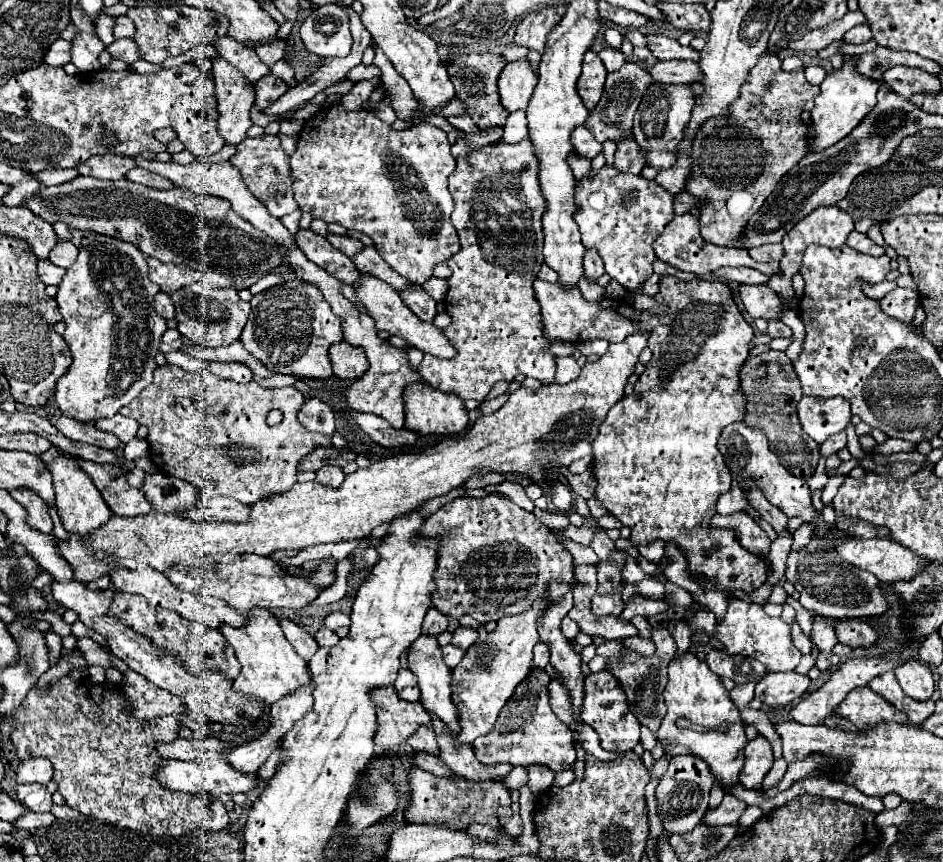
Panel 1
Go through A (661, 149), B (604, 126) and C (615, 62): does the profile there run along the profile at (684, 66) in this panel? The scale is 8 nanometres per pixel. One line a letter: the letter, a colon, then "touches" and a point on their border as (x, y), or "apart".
A: touches (671, 83)
B: touches (649, 74)
C: apart

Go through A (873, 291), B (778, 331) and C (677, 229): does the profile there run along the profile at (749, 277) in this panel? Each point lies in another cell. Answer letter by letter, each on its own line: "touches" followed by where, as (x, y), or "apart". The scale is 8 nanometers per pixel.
A: apart
B: apart
C: touches (744, 266)

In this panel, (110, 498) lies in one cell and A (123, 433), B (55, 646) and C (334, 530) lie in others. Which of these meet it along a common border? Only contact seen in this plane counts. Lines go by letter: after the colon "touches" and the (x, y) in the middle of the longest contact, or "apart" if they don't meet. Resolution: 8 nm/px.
A: apart
B: apart
C: touches (132, 516)

